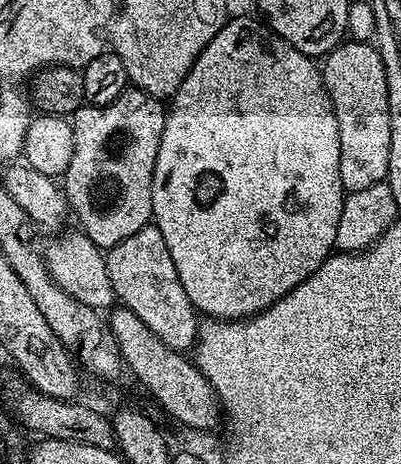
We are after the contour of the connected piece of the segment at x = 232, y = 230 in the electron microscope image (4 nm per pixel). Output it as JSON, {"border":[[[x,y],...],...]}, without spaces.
{"border":[[[229,17],[218,36],[214,36],[214,40],[210,40],[210,44],[202,48],[198,60],[194,60],[194,68],[190,68],[186,80],[182,80],[182,84],[172,95],[164,115],[164,131],[158,144],[158,160],[154,164],[154,224],[162,232],[162,240],[166,240],[166,248],[170,248],[174,268],[178,268],[178,280],[182,280],[182,288],[186,288],[186,296],[190,296],[192,305],[201,315],[208,318],[235,320],[260,314],[267,306],[282,300],[282,296],[286,296],[294,287],[302,284],[302,280],[313,274],[333,253],[338,236],[338,216],[342,216],[345,195],[346,191],[340,179],[338,120],[328,90],[324,86],[321,67],[307,54],[298,52],[298,48],[273,34],[263,21]]]}

